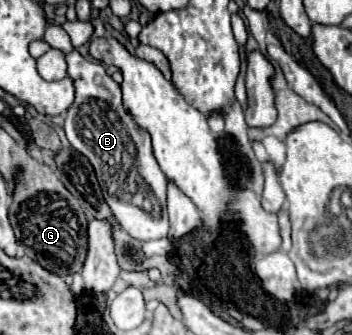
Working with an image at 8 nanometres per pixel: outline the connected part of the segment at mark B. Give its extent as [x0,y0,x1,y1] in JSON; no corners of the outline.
[65,49,167,241]

